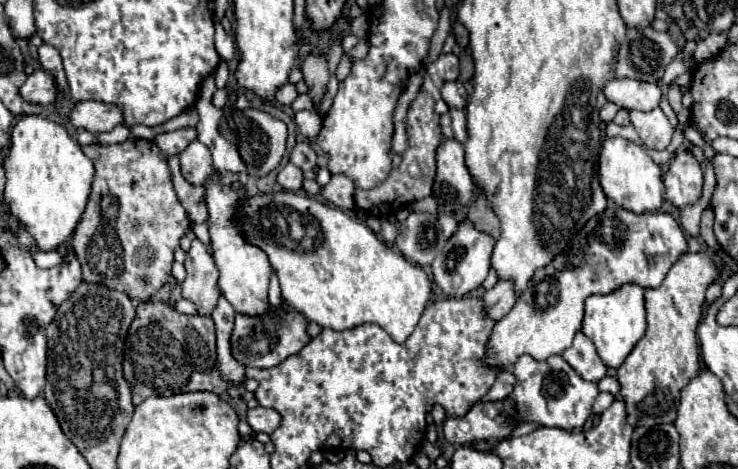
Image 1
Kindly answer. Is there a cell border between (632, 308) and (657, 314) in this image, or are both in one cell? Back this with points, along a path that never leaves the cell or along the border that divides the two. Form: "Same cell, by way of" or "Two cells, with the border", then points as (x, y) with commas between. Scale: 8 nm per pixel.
Two cells, with the border (615, 371), (626, 361), (634, 346), (638, 344), (646, 333), (645, 289)

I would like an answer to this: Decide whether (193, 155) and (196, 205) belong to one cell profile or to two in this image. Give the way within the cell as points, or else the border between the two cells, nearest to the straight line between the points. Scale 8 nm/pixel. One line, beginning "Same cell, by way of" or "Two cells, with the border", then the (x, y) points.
Two cells, with the border (179, 155), (182, 176), (184, 176), (184, 178), (188, 182), (190, 182), (190, 184), (196, 186), (204, 185)

